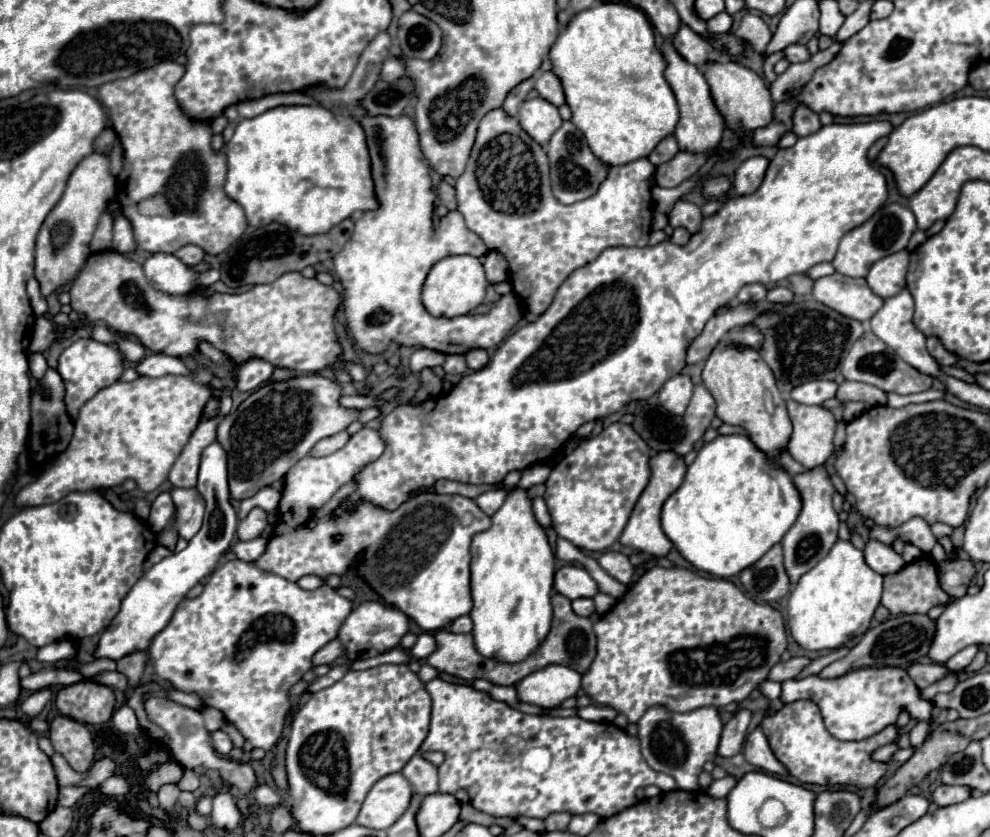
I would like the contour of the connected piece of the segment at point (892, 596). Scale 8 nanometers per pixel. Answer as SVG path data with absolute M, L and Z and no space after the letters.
M920 558L912 564L906 564L904 570L892 576L884 576L884 594L882 594L882 604L890 610L892 616L898 614L926 614L930 608L938 604L946 604L952 598L940 588L938 582L938 572L932 560Z

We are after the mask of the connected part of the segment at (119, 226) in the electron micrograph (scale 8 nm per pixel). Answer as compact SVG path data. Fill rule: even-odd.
M118 216L114 220L114 238L112 238L112 248L120 254L130 254L136 248L134 242L134 232L130 222L124 216Z

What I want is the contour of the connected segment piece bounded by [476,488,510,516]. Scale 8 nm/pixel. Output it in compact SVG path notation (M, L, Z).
M504 488L504 490L490 490L490 492L484 492L476 498L476 504L480 506L482 512L486 512L488 516L492 516L506 500L506 496L510 494L510 488Z

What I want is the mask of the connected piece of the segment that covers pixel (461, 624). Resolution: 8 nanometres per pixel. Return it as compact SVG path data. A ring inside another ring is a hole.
M460 616L460 618L456 618L456 620L452 622L450 630L452 630L454 634L468 634L468 632L472 630L472 620L470 620L468 616Z

